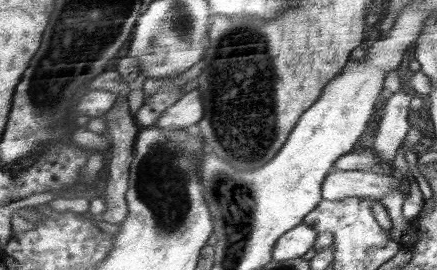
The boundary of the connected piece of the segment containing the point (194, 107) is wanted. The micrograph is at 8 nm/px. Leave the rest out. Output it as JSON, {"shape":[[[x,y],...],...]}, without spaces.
{"shape":[[[191,91],[181,96],[171,107],[167,107],[155,121],[157,127],[181,129],[203,119],[203,99],[199,91]]]}

